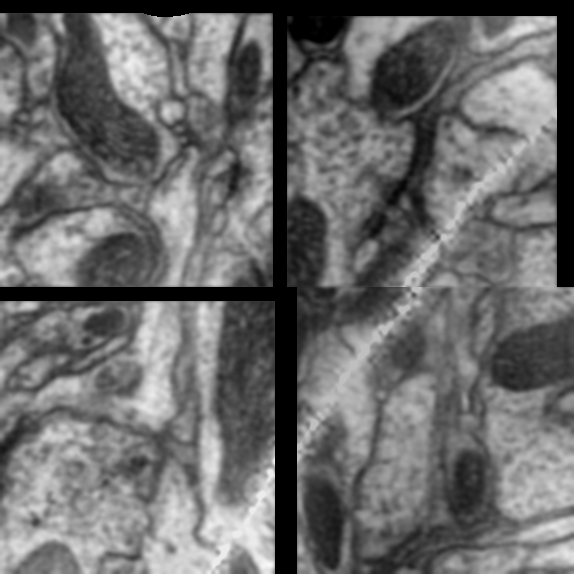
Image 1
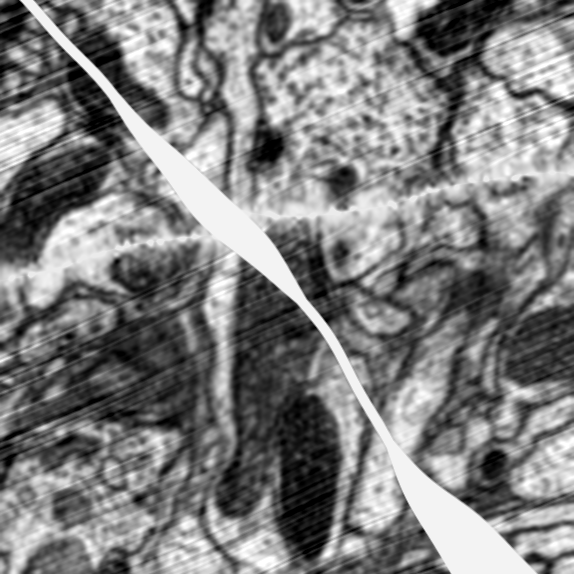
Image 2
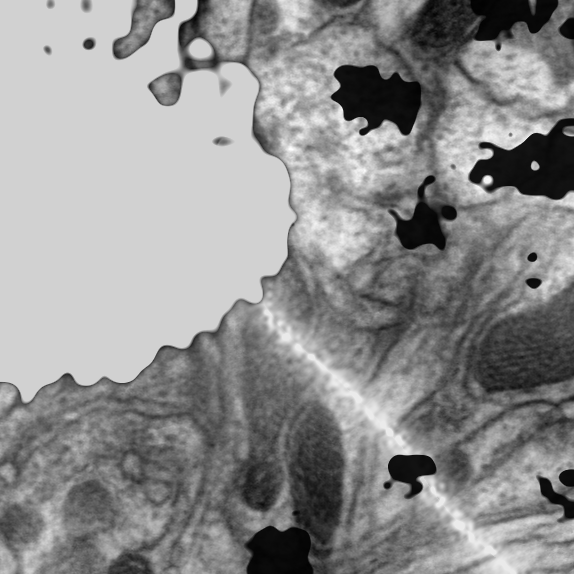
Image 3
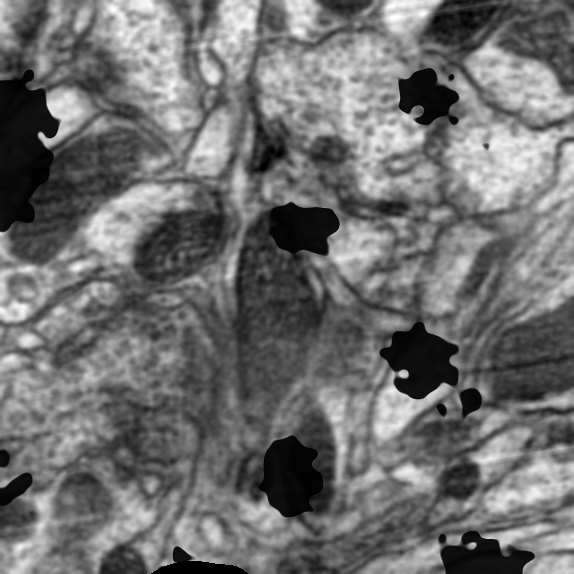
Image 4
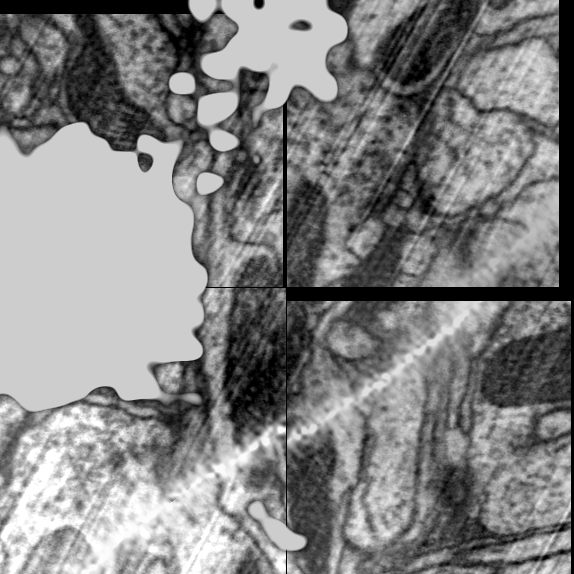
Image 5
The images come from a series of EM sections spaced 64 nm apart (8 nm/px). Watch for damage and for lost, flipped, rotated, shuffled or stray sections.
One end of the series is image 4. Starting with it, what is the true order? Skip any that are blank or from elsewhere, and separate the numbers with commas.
4, 3, 2, 5, 1

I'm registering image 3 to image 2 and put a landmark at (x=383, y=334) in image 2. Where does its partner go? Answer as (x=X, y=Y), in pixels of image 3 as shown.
(x=363, y=330)

